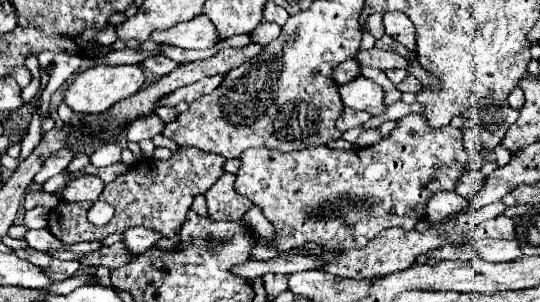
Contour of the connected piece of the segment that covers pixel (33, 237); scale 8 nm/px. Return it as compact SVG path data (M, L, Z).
M39 228L39 230L27 230L25 234L25 242L41 252L49 252L49 250L61 250L61 240L57 240L49 228Z

